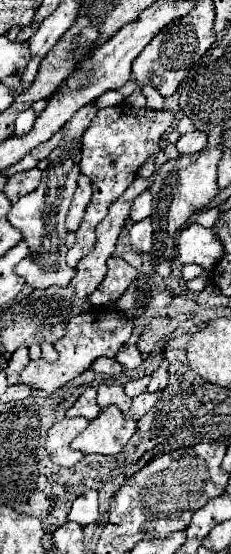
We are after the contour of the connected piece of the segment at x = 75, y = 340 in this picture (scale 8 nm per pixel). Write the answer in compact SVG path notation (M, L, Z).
M95 306L89 312L73 316L65 324L65 336L59 338L57 342L53 342L55 350L59 352L59 358L55 362L47 362L43 358L31 360L25 366L25 370L21 372L21 382L29 384L37 390L55 392L57 388L65 386L69 380L79 376L83 370L87 370L95 358L99 358L99 356L115 358L117 350L131 338L131 332L133 332L133 320L123 318L119 312L115 312L115 308Z

